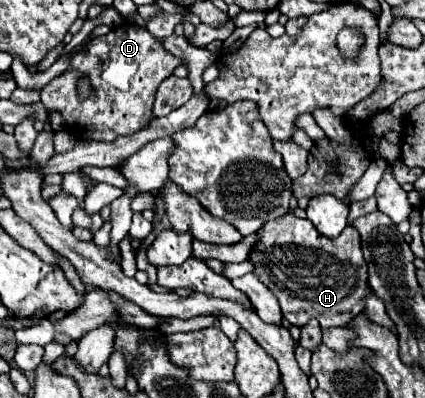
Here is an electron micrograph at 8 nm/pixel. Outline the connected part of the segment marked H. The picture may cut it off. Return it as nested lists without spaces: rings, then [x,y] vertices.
[[[281,215],[269,223],[265,223],[265,227],[259,229],[259,243],[253,247],[249,261],[255,263],[255,275],[261,279],[261,283],[265,283],[275,297],[281,303],[283,309],[283,317],[297,327],[303,327],[309,319],[319,319],[323,329],[331,329],[331,327],[343,327],[345,323],[349,323],[355,315],[359,315],[365,309],[365,295],[369,293],[369,283],[367,283],[367,263],[363,259],[363,251],[361,251],[361,239],[355,227],[347,225],[343,229],[343,233],[335,239],[329,239],[325,235],[321,235],[313,223],[309,223],[309,219],[299,219],[295,215]]]

